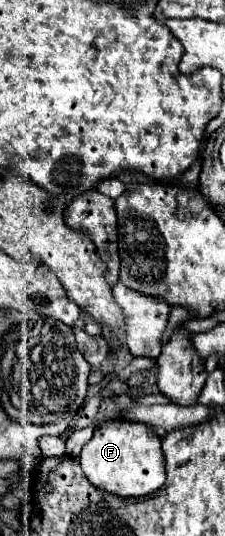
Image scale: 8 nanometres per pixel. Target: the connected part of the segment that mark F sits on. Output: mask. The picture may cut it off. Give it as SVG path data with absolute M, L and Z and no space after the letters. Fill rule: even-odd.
M107 419L95 429L93 439L83 445L79 455L85 477L99 489L115 493L119 497L143 497L165 483L165 457L161 451L161 439L151 427L143 423Z

